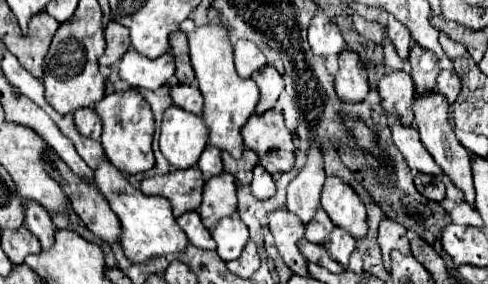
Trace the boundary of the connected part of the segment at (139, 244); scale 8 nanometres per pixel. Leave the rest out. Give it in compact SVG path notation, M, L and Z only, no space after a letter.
M107 160L95 172L95 182L97 182L97 188L101 190L101 194L107 198L111 210L117 214L117 218L121 222L121 230L123 230L121 246L123 246L125 256L133 264L143 264L153 258L165 256L165 254L183 254L185 252L185 248L189 246L189 240L187 240L187 234L175 222L167 198L141 194L141 190L133 188L127 182L127 178L123 176L123 172L119 172Z

